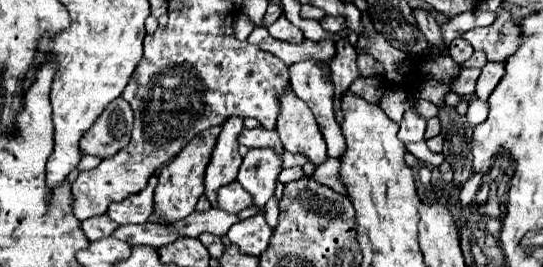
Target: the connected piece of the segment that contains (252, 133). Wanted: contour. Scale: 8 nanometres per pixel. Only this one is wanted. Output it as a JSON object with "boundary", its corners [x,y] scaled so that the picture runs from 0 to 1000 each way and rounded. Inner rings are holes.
{"boundary":[[[448,476],[444,506],[436,513],[436,528],[451,551],[499,551],[506,558],[514,581],[521,581],[521,543],[510,513],[506,491],[492,491],[492,483],[455,483]]]}

